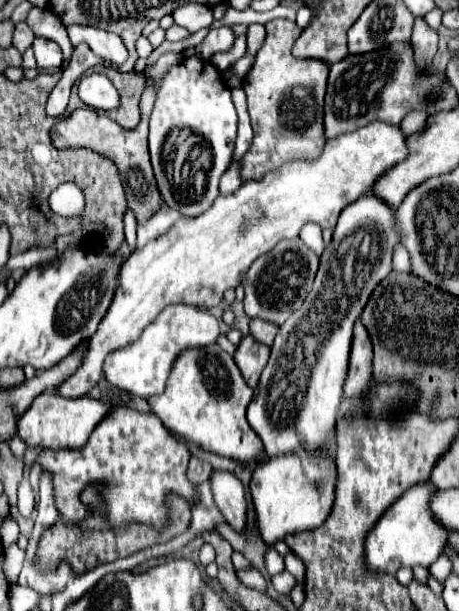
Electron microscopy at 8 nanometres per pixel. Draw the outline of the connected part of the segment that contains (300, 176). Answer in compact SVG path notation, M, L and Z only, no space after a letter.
M380 120L358 128L356 132L346 132L344 136L326 140L324 152L316 160L292 160L278 168L276 172L270 172L262 180L244 182L236 192L232 194L220 194L212 208L196 218L180 218L176 224L160 238L148 242L142 250L134 250L120 272L120 286L116 290L116 296L112 300L112 306L104 320L100 322L98 332L90 340L88 356L84 358L84 364L76 370L76 374L62 384L58 390L64 398L80 398L88 394L98 380L102 378L102 362L108 356L110 350L122 348L134 340L140 338L144 328L160 314L162 308L170 304L190 304L198 308L214 308L222 302L222 294L228 288L236 288L240 284L240 278L250 268L252 260L258 256L270 252L280 240L292 240L300 234L300 228L308 222L318 224L324 228L334 228L340 212L356 202L362 194L372 192L372 186L376 180L388 172L392 166L402 162L408 156L406 136L402 134L400 126L384 124Z

